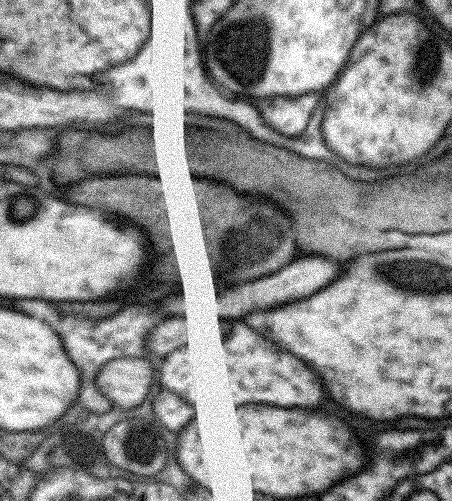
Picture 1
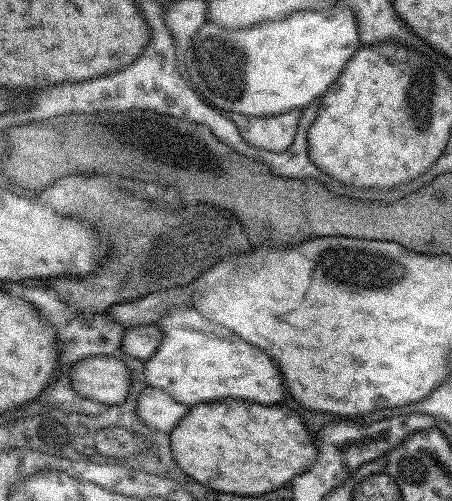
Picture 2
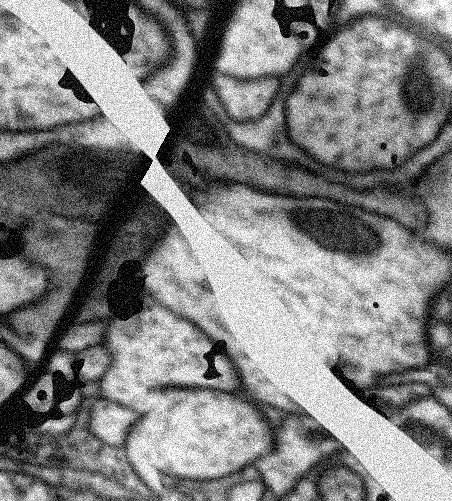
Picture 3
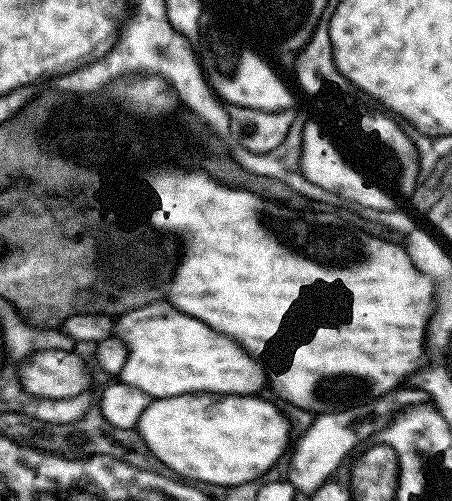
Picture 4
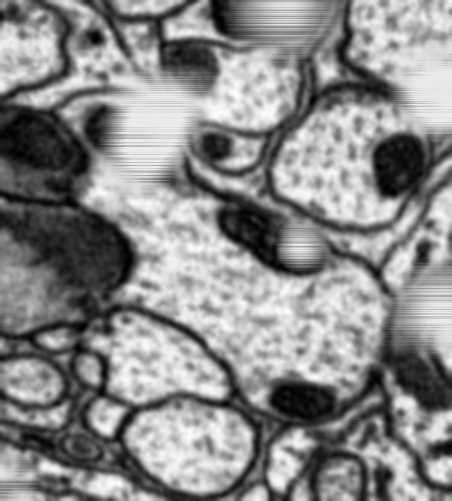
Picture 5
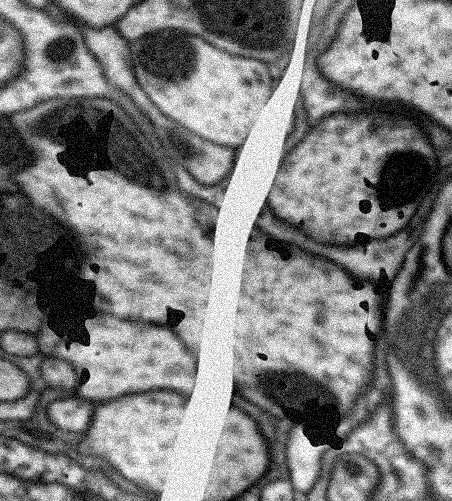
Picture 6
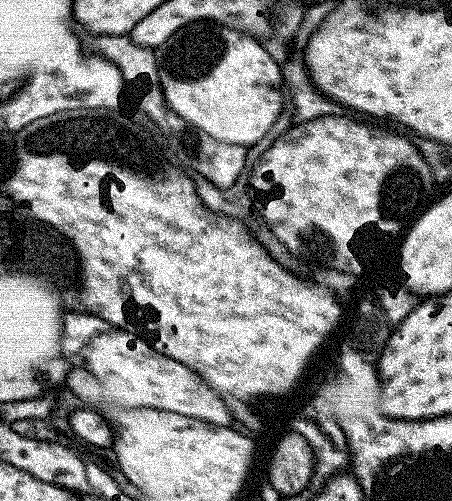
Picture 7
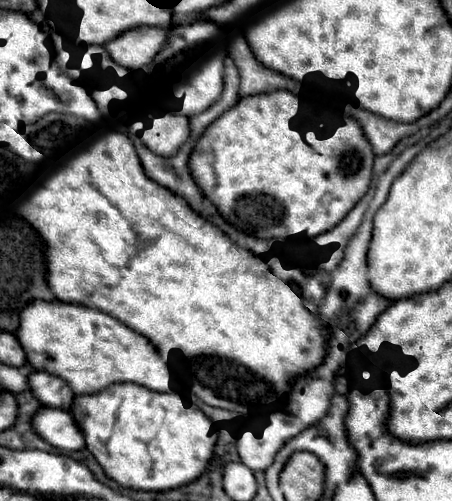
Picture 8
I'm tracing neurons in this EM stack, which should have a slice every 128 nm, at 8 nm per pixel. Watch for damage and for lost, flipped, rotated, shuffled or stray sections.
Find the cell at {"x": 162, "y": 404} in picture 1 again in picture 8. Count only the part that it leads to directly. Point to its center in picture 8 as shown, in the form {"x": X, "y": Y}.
{"x": 59, "y": 428}

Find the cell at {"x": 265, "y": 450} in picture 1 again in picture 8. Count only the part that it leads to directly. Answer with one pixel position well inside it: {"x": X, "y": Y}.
{"x": 150, "y": 441}

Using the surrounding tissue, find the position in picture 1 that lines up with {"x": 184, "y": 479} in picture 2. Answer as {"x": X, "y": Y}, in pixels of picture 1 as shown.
{"x": 172, "y": 482}

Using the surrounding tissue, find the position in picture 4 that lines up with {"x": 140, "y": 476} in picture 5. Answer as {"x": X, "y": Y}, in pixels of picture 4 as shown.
{"x": 139, "y": 463}

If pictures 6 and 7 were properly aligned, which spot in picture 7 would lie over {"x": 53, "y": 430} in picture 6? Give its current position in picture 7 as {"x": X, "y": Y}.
{"x": 93, "y": 442}

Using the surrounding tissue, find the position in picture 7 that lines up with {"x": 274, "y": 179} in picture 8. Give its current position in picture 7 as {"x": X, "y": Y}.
{"x": 319, "y": 213}

